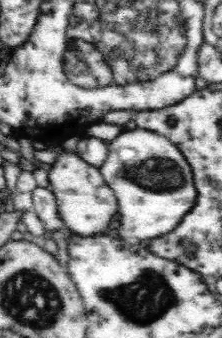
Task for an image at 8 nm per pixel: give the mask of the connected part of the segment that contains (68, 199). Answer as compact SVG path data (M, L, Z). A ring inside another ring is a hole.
M59 151L48 171L48 178L56 196L58 215L64 226L84 237L102 235L109 231L111 221L120 213L114 190L105 182L100 169L85 163L77 153Z

